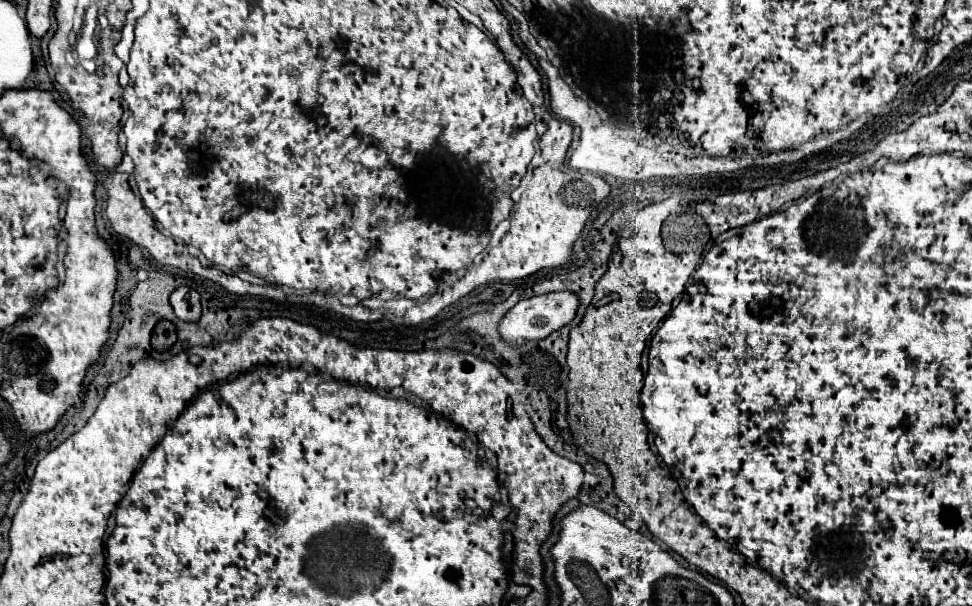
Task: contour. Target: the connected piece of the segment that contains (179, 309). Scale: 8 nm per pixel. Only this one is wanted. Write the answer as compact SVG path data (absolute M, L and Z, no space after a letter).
M181 286L171 294L171 306L177 318L183 322L197 322L201 318L199 294L189 286Z

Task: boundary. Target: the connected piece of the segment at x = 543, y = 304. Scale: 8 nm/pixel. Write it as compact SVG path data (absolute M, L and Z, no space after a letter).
M551 292L551 294L543 294L543 296L533 296L533 298L525 298L519 300L499 322L499 334L501 338L515 346L517 342L533 342L533 340L543 340L549 334L553 334L555 330L567 326L577 312L579 300L575 294L571 292Z

